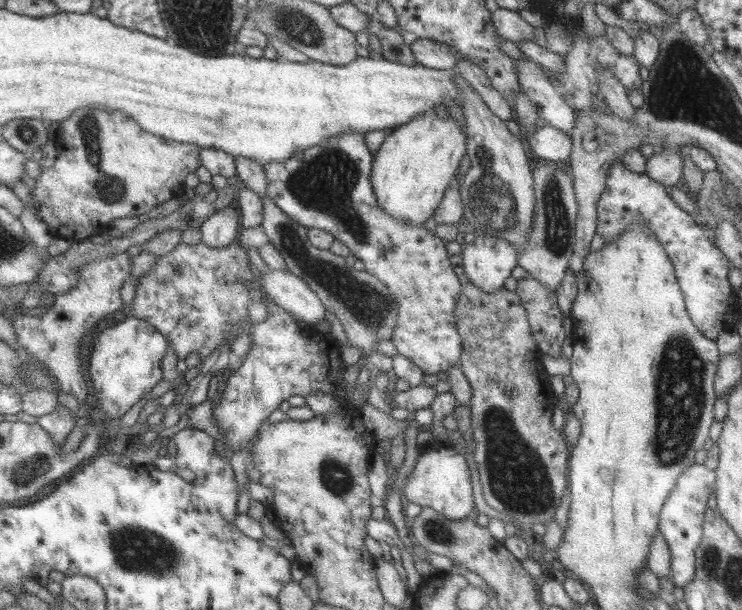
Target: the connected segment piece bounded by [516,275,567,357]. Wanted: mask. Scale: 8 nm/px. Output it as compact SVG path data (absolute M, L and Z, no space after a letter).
M527 275L517 280L516 292L528 311L533 334L541 352L559 357L561 343L567 336L561 326L562 314L556 302L556 292Z

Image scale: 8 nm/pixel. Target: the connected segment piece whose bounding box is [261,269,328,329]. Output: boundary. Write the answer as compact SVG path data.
M273 270L265 271L261 276L262 284L265 288L265 294L271 298L278 306L288 311L298 322L306 322L310 328L320 322L327 321L327 308L321 301L320 295L314 291L304 278L299 278L291 271Z

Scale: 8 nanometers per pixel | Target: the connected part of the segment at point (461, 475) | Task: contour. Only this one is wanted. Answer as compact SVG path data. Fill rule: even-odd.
M427 447L424 452L425 455L417 460L403 489L406 498L409 502L431 507L453 520L472 517L475 510L475 496L467 458L463 458L462 452L455 448Z

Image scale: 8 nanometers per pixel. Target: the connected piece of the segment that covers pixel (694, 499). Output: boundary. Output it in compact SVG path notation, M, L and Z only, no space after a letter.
M691 463L689 467L683 469L677 477L673 489L665 499L661 507L658 518L658 532L663 535L665 544L670 552L670 569L669 579L675 587L682 587L693 580L695 572L695 548L702 539L702 524L704 521L705 511L707 510L707 500L711 492L716 492L714 470L707 470L702 464Z

